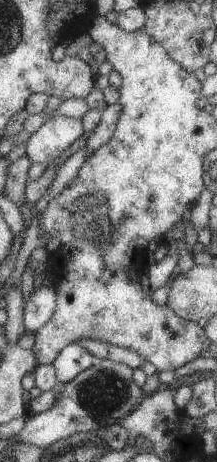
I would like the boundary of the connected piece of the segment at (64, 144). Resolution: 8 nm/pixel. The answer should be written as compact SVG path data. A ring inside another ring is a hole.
M56 116L27 137L25 153L31 163L46 163L60 156L83 134L80 119Z

